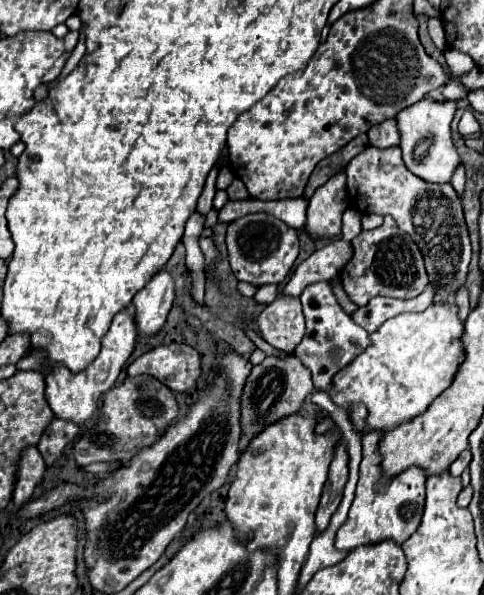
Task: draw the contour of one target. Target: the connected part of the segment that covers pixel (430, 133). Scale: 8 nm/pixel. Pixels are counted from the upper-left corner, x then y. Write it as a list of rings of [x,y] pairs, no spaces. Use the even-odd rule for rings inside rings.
[[[422,98],[414,106],[400,110],[400,114],[396,116],[404,162],[408,170],[412,170],[414,174],[418,174],[428,182],[450,182],[454,168],[460,164],[458,152],[452,142],[452,132],[450,132],[454,112],[456,112],[454,102],[448,102],[448,100],[438,102],[438,100]]]

